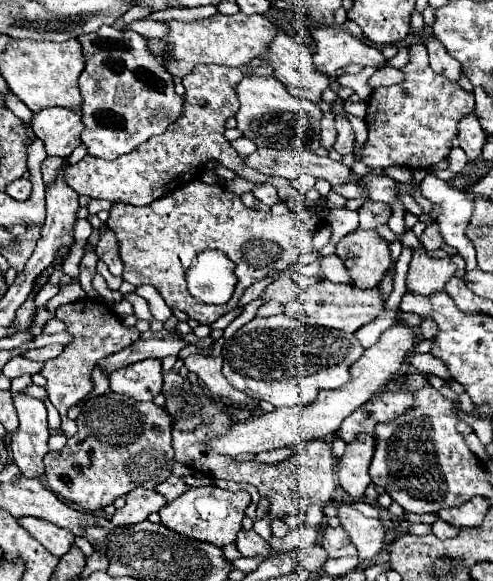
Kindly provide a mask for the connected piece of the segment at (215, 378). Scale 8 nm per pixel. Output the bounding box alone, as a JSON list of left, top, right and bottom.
[184,356,256,406]

